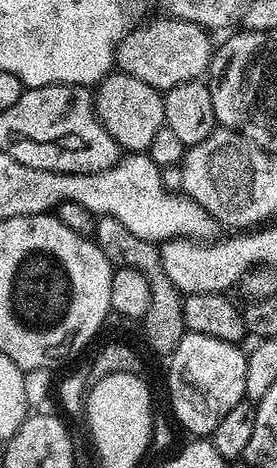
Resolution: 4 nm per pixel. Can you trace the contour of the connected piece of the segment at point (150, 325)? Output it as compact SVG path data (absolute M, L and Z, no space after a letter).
M110 216L96 217L92 239L96 240L99 250L103 250L105 257L117 268L134 268L139 270L139 274L143 274L143 278L147 278L147 283L151 286L151 307L143 321L145 340L162 358L168 357L177 349L187 329L183 322L182 293L177 291L171 278L167 278L158 245L131 234L131 230L127 230L127 226L119 222L119 218Z

